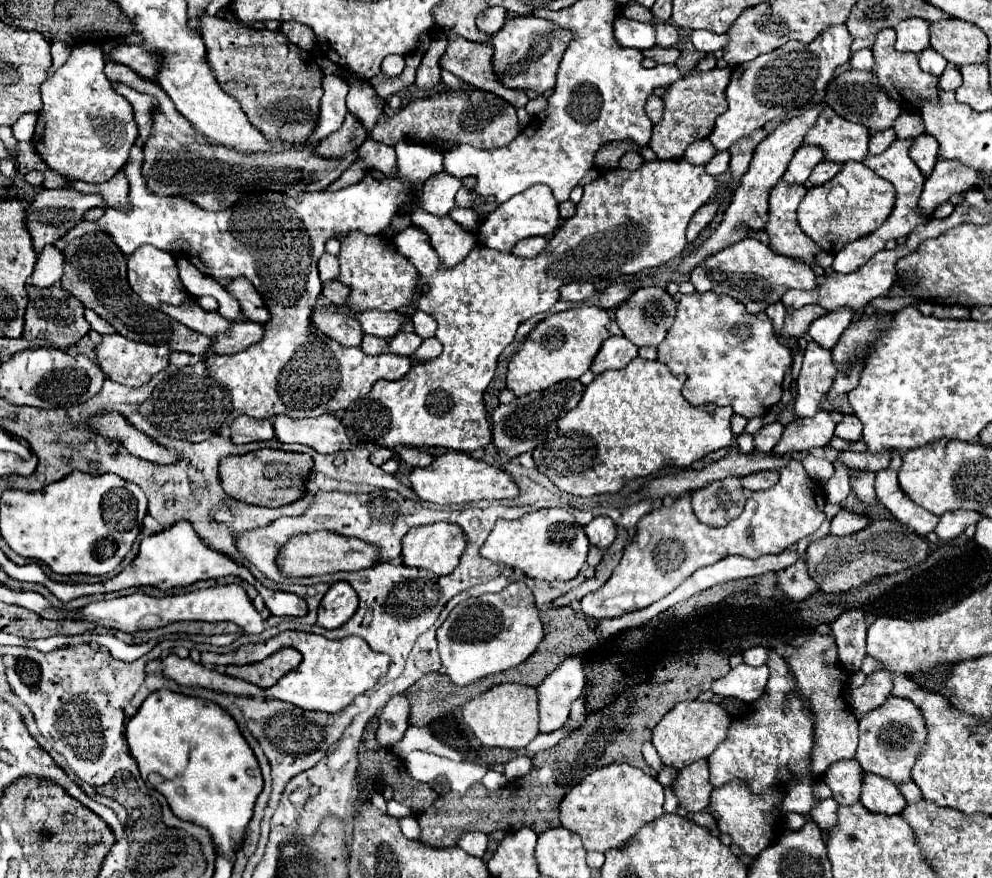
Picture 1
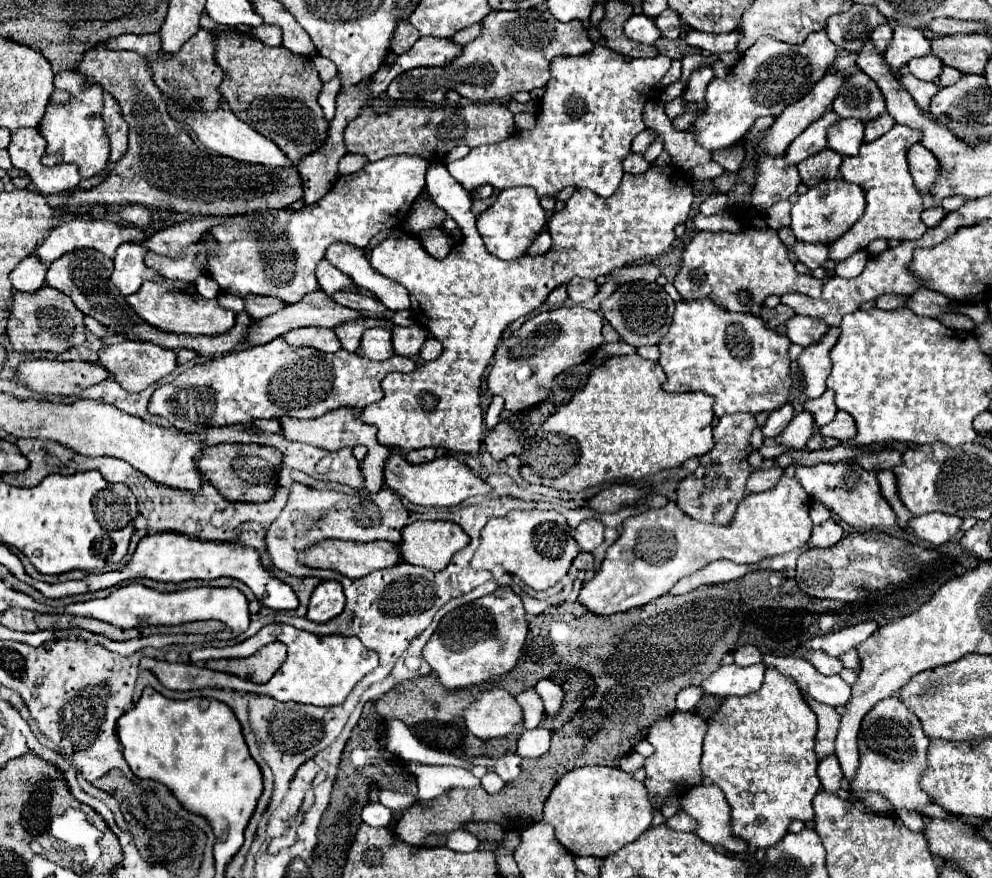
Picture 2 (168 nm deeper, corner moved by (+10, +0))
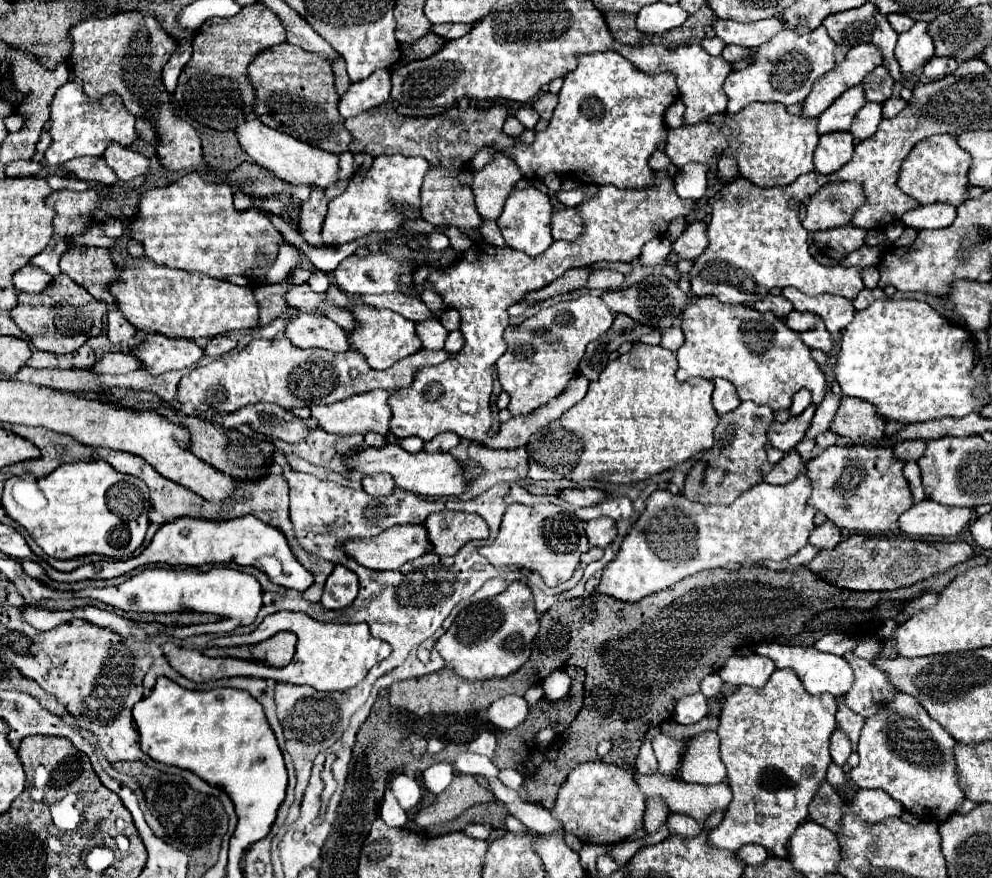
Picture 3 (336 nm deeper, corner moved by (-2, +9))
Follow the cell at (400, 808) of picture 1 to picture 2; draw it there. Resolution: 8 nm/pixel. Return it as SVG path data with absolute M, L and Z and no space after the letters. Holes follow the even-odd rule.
M382 790L380 792L380 802L390 810L404 810L404 808L412 806L416 802L416 798L412 794L400 794L400 792L392 792L392 790Z

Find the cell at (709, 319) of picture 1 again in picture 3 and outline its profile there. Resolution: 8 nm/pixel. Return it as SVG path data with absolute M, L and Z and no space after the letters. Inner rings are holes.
M694 297L682 313L682 331L686 341L676 353L676 377L680 381L692 377L724 377L736 385L736 391L742 401L754 401L760 405L768 405L770 409L788 409L792 405L794 393L802 387L810 389L814 405L820 405L824 395L828 393L826 377L818 363L812 359L810 349L800 341L800 335L792 333L792 329L788 329L788 325L784 325L784 321L778 319L774 313L760 313L744 305L726 305L716 297Z

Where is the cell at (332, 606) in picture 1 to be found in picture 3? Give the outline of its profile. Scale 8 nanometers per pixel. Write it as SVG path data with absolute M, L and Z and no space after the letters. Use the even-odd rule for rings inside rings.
M336 565L334 571L330 573L324 595L322 595L322 605L326 609L342 609L348 607L358 595L358 577L344 565Z

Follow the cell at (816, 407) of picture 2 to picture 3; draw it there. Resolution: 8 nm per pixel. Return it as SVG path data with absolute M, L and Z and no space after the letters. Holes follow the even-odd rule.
M830 391L830 393L824 397L822 405L816 409L816 415L814 415L814 419L812 419L812 425L808 427L804 439L816 439L820 433L828 431L828 427L830 427L830 423L832 423L832 419L834 419L834 413L836 413L836 409L838 409L838 405L840 405L840 397L836 397L836 395Z

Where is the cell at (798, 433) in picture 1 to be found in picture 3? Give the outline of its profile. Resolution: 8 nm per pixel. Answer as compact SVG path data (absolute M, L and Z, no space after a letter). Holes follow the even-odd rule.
M810 405L810 407L804 409L802 415L790 417L786 423L774 421L774 423L768 427L768 439L770 439L770 443L772 443L776 449L784 451L784 453L792 451L792 449L802 441L806 429L808 429L808 425L810 425L810 421L812 421L812 417L814 417L814 411L816 411L816 405Z

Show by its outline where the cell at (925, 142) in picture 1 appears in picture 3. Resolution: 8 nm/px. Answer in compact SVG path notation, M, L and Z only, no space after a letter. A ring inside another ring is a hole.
M932 135L914 145L908 157L902 161L898 187L918 201L920 205L930 203L948 203L958 207L968 199L968 171L972 155L956 143L954 135Z

